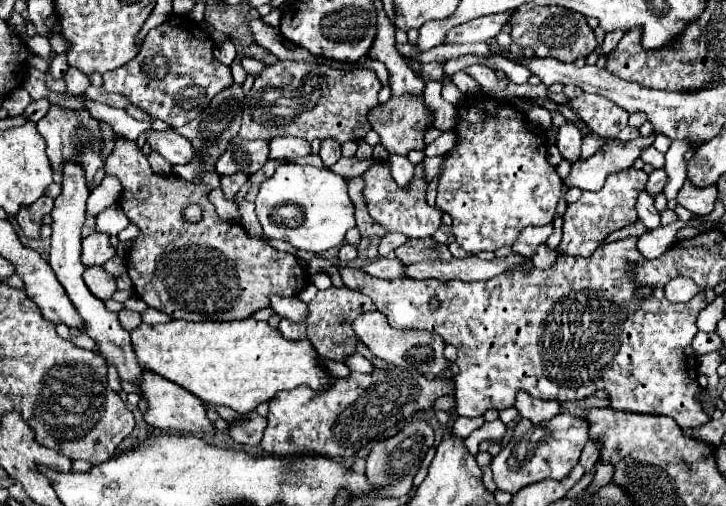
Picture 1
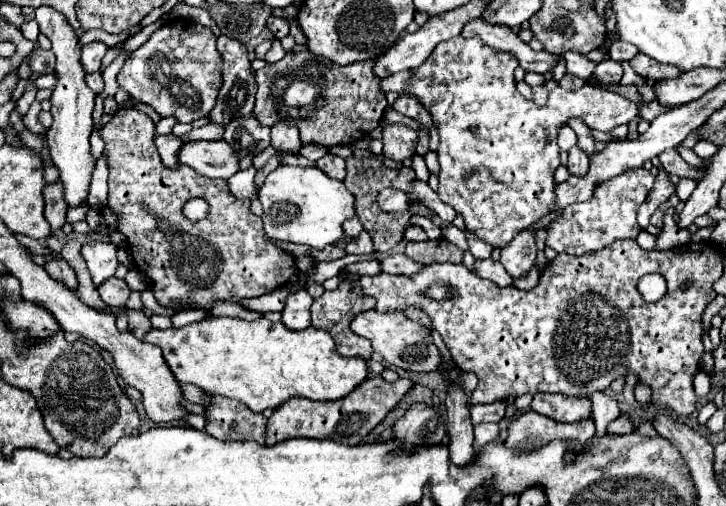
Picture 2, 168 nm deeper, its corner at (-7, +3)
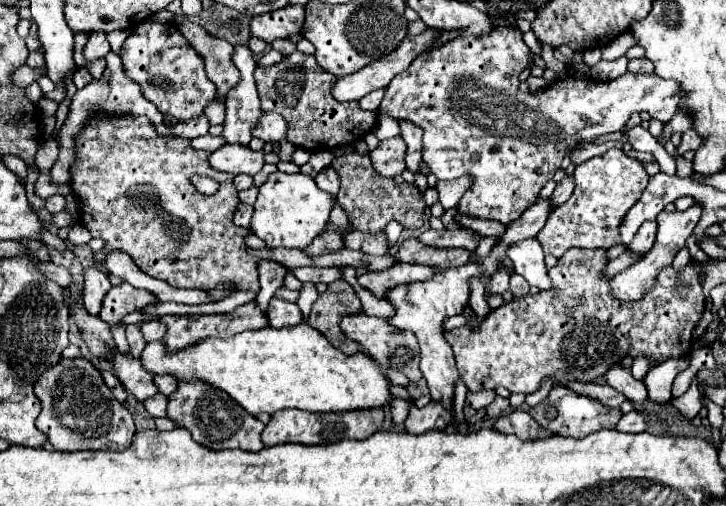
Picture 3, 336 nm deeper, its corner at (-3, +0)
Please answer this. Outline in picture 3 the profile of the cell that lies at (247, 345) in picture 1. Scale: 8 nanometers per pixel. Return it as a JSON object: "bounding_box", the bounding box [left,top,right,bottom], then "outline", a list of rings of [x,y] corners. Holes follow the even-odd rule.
{"bounding_box":[140,322,390,416],"outline":[[[306,322],[298,324],[296,328],[284,328],[284,330],[266,326],[260,330],[246,330],[228,338],[210,336],[178,352],[168,352],[162,340],[154,340],[146,344],[140,360],[144,368],[148,368],[158,376],[170,374],[176,380],[184,380],[184,382],[192,382],[192,380],[206,382],[226,392],[252,416],[260,412],[274,414],[284,408],[300,408],[308,412],[346,412],[346,410],[384,406],[390,400],[390,382],[370,356],[366,356],[364,352],[358,352],[352,356],[342,354],[318,330],[314,330]]]}

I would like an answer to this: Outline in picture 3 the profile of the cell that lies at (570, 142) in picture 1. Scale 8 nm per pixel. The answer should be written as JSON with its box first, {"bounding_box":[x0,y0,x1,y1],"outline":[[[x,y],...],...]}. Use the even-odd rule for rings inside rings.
{"bounding_box":[552,176,576,208],"outline":[[[566,176],[562,182],[558,182],[558,186],[556,186],[554,194],[552,194],[552,206],[556,208],[558,204],[564,204],[570,198],[570,194],[574,192],[574,188],[576,188],[574,176]]]}

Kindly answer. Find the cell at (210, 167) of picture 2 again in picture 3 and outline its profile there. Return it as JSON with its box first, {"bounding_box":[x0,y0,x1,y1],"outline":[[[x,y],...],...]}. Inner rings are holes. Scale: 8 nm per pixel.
{"bounding_box":[208,144,264,176],"outline":[[[224,144],[218,150],[208,154],[208,162],[214,170],[220,170],[220,172],[228,172],[234,176],[240,172],[246,172],[254,176],[264,166],[264,154],[262,150],[252,152],[248,146]]]}

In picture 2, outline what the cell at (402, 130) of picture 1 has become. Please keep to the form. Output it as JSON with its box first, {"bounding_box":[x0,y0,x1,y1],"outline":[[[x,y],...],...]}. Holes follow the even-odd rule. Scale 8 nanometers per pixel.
{"bounding_box":[382,125,418,163],"outline":[[[390,125],[390,127],[384,127],[382,143],[384,143],[382,155],[392,161],[402,163],[404,159],[414,155],[418,133],[410,133],[410,127],[406,125]]]}

